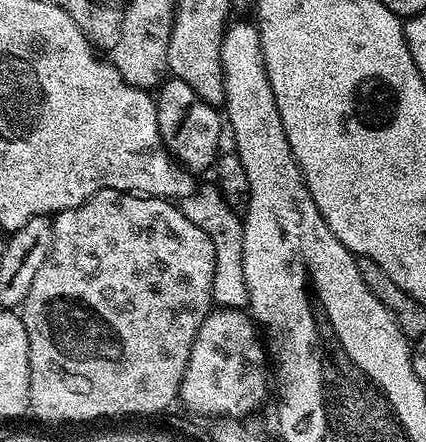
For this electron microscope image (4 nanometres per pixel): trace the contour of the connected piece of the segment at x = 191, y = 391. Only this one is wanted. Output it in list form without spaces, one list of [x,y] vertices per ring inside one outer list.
[[[219,307],[212,309],[197,329],[178,402],[195,415],[243,421],[266,401],[267,379],[269,383],[269,355],[254,318],[238,307]]]

